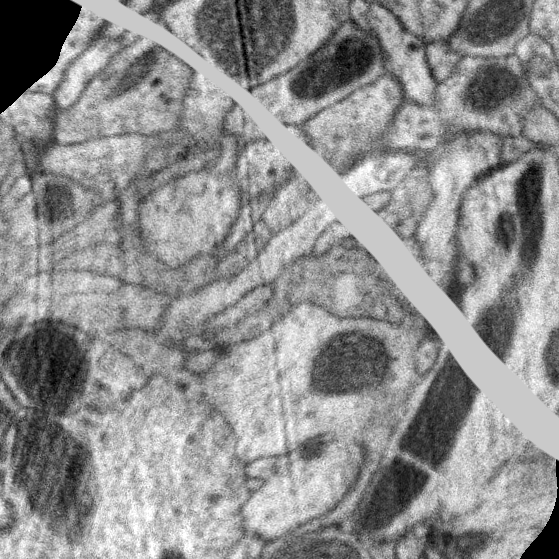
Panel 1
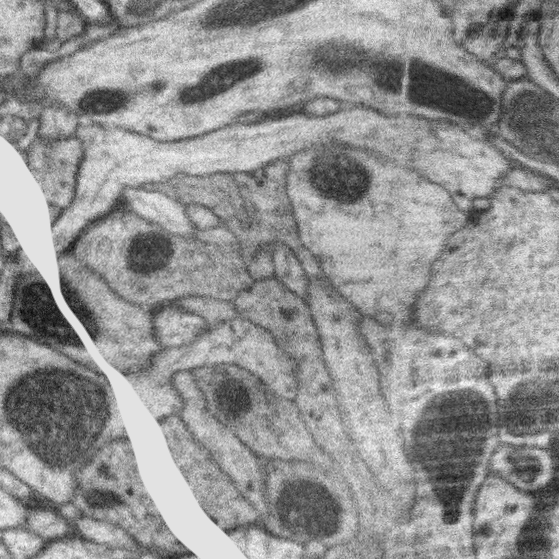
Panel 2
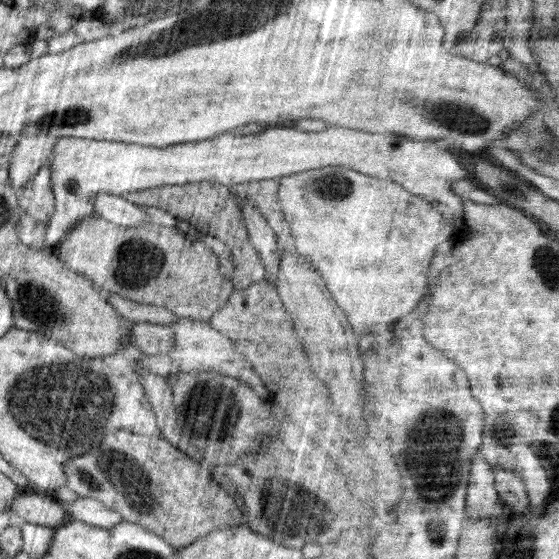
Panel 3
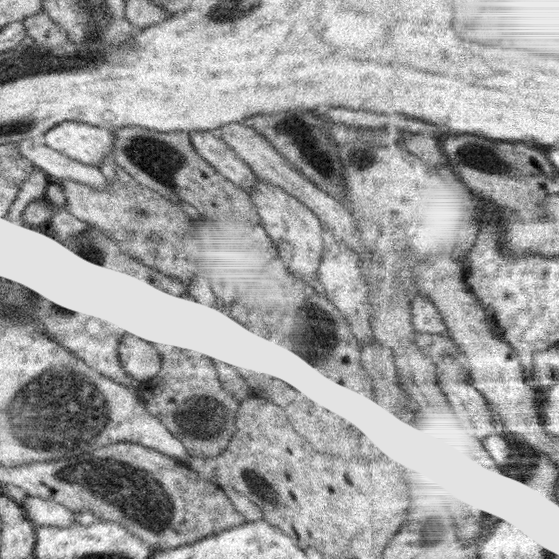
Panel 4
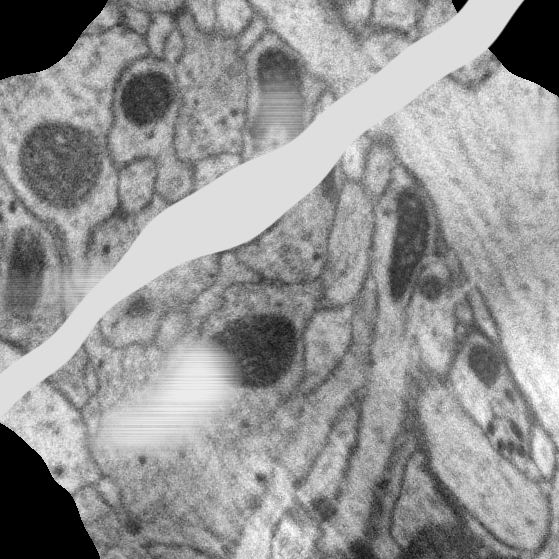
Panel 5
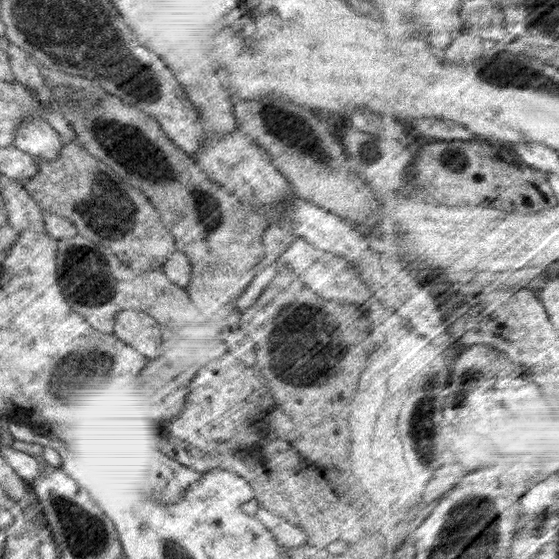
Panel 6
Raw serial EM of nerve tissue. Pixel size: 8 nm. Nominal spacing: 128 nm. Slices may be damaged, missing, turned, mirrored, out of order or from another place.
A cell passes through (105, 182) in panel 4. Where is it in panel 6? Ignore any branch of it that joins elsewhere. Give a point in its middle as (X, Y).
(14, 163)

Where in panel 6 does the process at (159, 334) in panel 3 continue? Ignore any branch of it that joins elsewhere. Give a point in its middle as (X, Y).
(138, 330)

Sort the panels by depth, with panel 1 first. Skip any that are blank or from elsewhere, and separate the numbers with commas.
1, 2, 3, 4, 5, 6

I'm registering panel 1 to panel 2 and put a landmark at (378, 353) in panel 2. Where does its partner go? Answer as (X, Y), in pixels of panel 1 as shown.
(160, 347)

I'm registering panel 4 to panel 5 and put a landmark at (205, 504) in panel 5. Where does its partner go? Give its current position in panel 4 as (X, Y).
(378, 498)

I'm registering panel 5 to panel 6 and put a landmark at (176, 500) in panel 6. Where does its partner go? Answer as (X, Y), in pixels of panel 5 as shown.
(21, 326)

